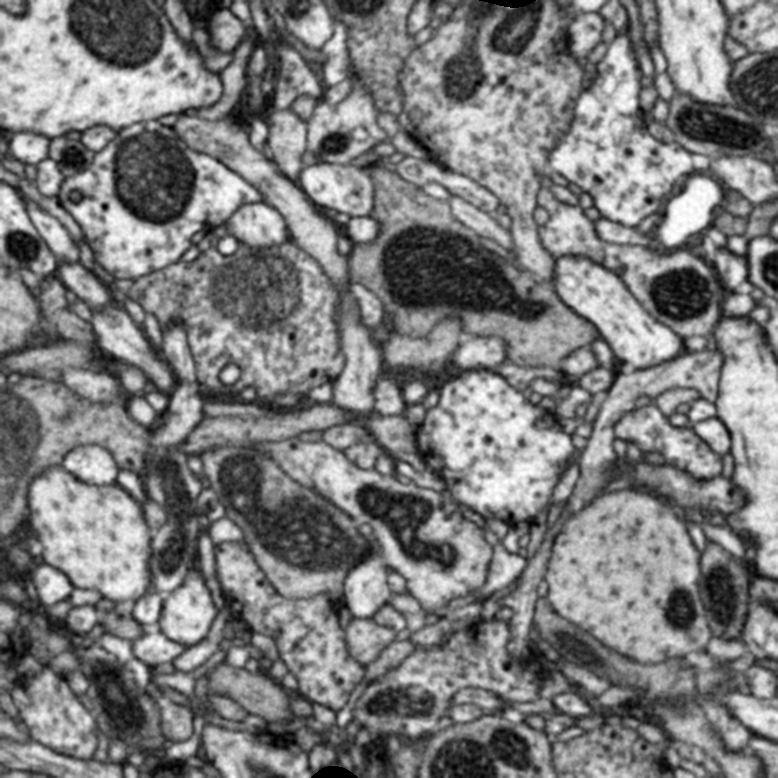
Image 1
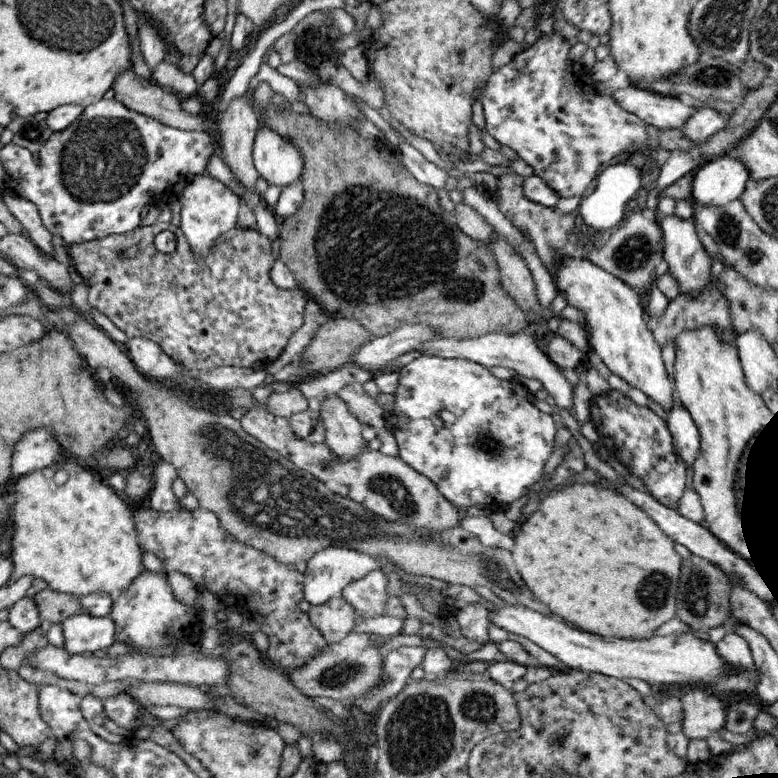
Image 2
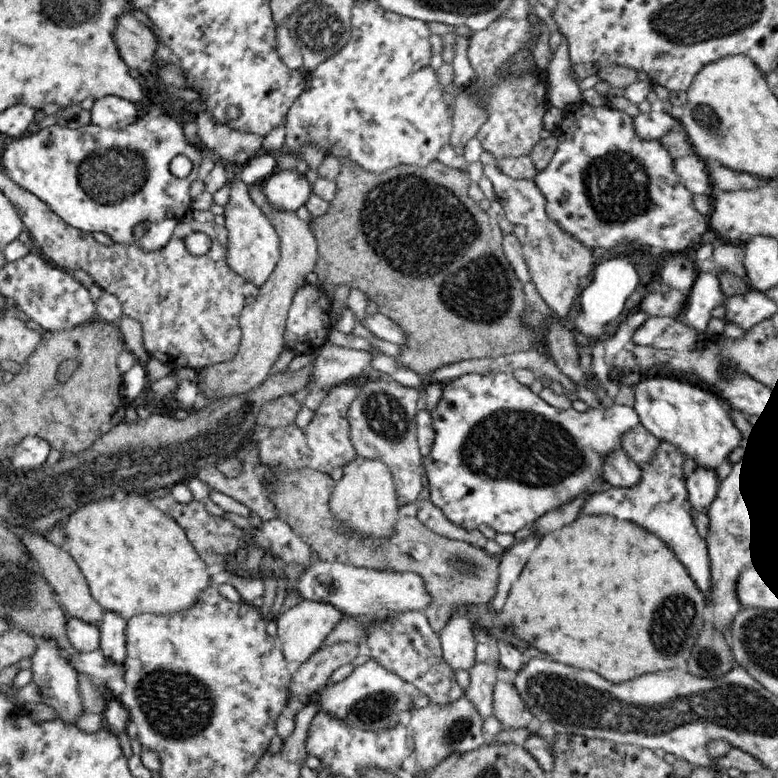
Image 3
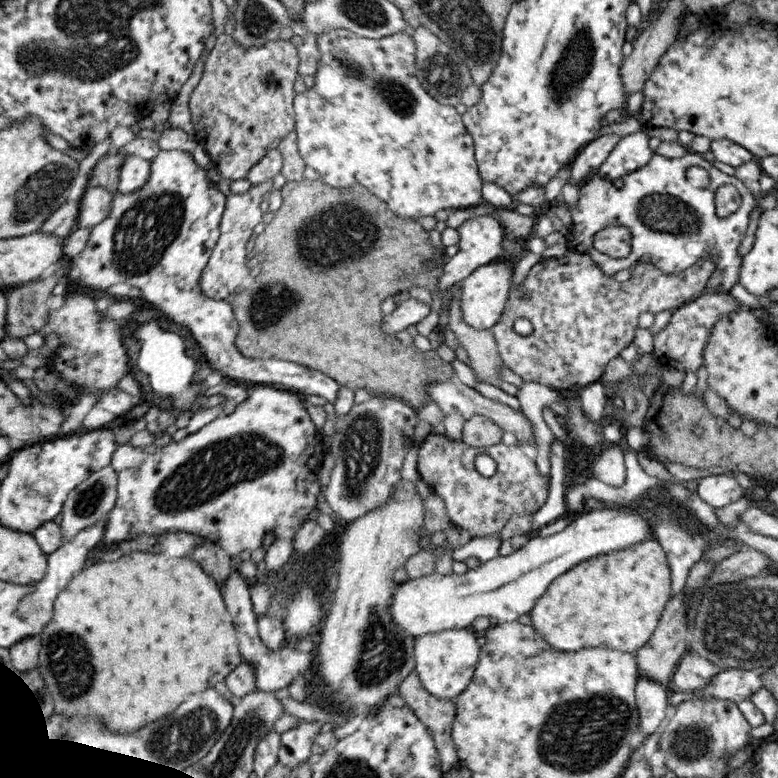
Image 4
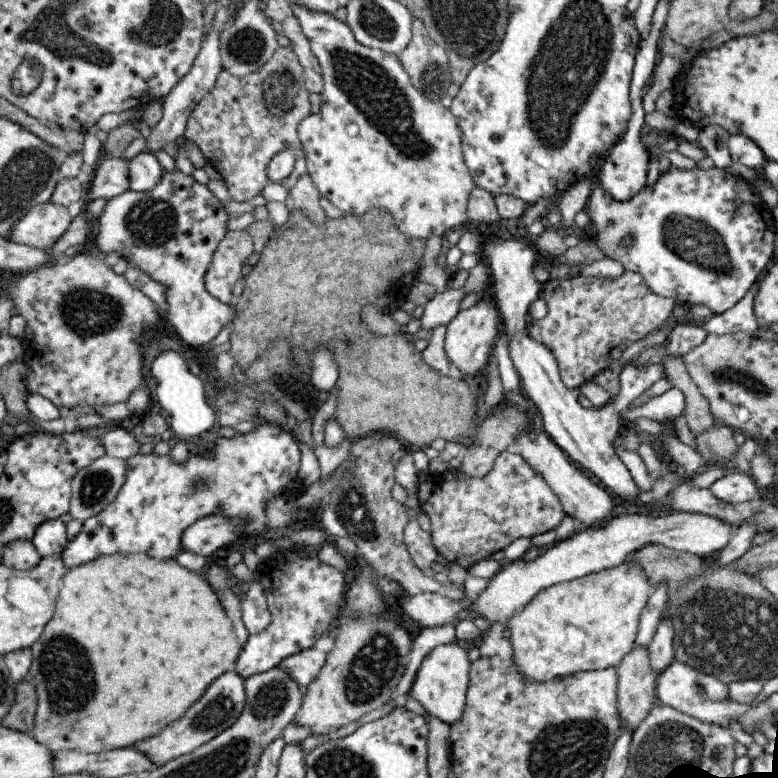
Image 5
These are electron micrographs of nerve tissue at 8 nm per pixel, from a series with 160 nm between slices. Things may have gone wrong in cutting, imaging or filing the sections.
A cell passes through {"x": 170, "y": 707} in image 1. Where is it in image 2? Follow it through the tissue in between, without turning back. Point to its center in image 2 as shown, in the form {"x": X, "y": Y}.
{"x": 122, "y": 709}

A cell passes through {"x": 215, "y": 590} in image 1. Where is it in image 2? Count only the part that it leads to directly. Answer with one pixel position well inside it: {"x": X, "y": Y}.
{"x": 162, "y": 499}

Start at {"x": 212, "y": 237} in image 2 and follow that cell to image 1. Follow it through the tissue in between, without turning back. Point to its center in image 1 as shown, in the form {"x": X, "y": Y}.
{"x": 259, "y": 225}

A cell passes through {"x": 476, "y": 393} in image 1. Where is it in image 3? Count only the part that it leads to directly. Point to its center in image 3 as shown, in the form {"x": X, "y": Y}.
{"x": 500, "y": 456}

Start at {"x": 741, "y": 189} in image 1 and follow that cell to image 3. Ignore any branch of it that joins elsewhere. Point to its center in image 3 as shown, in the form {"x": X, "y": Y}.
{"x": 651, "y": 125}

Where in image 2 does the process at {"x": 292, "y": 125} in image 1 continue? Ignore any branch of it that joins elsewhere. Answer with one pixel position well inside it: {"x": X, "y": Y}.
{"x": 239, "y": 126}

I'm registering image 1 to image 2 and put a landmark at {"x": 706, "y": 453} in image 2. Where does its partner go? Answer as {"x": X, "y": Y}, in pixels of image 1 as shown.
{"x": 744, "y": 471}

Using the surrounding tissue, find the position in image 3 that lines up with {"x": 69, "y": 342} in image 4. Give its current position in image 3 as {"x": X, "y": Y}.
{"x": 687, "y": 299}

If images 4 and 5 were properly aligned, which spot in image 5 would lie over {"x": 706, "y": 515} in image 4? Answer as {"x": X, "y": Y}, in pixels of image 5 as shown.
{"x": 707, "y": 517}

